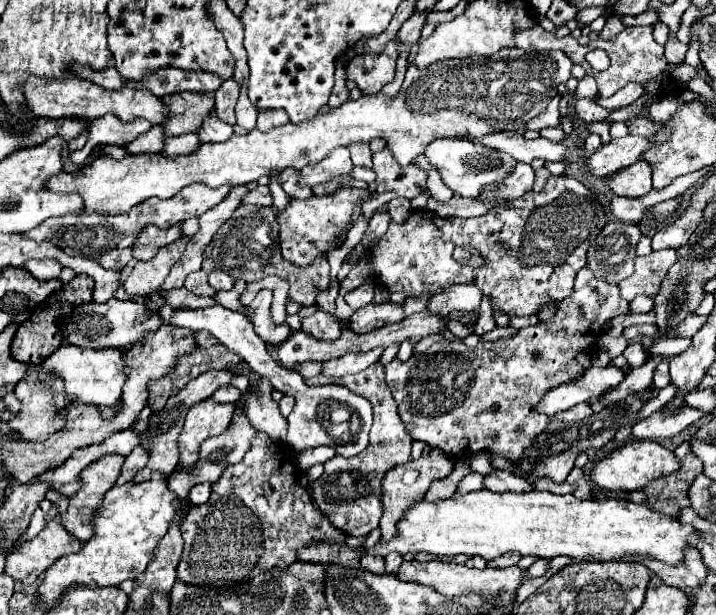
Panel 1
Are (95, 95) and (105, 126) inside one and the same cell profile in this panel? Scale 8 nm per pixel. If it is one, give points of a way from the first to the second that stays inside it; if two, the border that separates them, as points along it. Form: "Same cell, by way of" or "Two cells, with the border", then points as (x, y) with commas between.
Two cells, with the border (89, 124), (100, 117), (111, 114), (118, 117), (123, 124), (146, 120), (150, 121), (153, 126)

